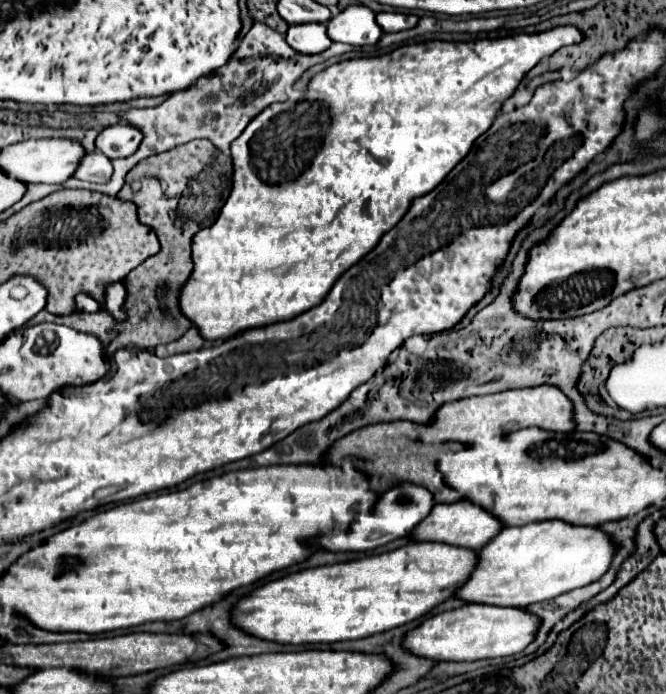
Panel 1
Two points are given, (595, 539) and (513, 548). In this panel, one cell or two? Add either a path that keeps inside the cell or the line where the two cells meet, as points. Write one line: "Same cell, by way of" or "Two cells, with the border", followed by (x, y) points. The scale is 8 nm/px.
Same cell, by way of (554, 550), (510, 552)

